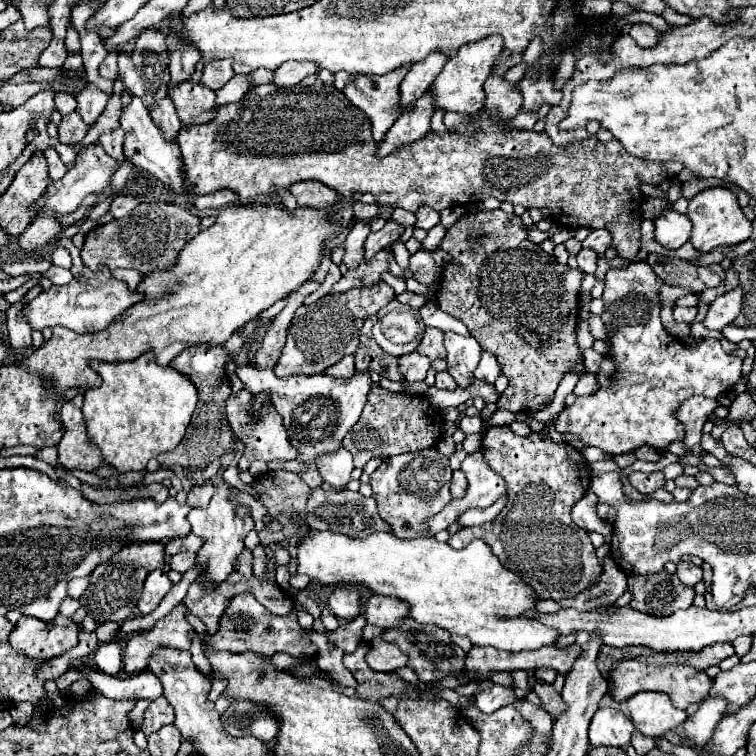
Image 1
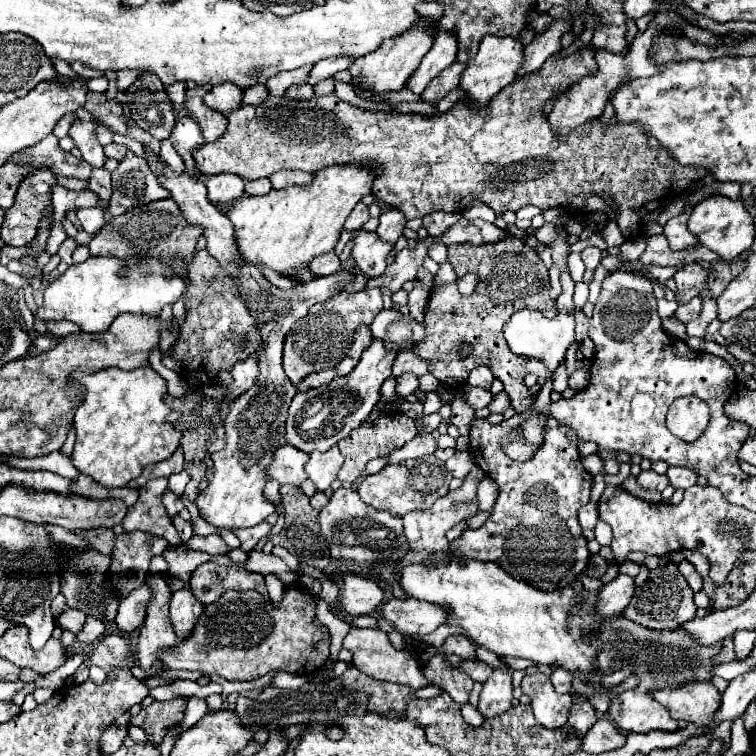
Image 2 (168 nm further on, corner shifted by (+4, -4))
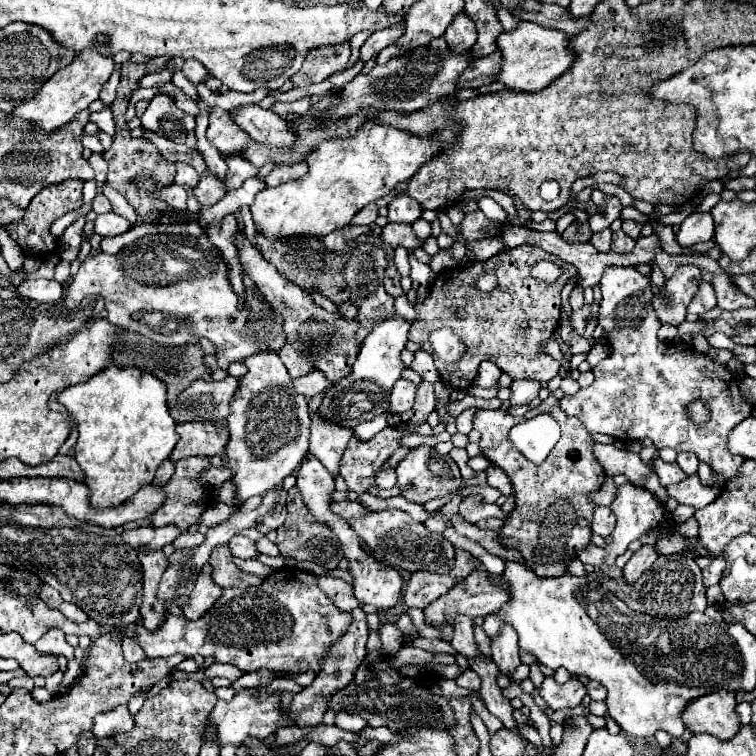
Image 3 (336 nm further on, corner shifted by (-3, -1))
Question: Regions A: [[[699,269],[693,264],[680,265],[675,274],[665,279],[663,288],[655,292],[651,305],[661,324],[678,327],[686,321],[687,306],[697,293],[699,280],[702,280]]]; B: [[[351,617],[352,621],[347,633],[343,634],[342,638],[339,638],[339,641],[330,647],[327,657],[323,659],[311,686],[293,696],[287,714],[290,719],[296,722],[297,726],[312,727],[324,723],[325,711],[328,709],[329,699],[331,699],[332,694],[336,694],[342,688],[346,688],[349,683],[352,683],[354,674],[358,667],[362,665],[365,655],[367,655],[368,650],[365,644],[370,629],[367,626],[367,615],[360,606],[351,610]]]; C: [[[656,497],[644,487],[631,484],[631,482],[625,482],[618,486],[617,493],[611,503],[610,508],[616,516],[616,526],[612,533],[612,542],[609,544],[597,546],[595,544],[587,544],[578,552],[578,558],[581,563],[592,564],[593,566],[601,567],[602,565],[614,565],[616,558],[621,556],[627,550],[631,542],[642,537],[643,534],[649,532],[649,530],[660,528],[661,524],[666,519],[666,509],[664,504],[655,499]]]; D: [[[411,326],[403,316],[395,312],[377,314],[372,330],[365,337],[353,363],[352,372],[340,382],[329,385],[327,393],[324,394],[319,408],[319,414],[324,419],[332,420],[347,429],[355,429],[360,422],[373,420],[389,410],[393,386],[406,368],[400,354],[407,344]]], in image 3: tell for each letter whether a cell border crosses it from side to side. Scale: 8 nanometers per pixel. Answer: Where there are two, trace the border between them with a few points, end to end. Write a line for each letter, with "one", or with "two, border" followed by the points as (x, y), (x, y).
A: one
B: one
C: one
D: one

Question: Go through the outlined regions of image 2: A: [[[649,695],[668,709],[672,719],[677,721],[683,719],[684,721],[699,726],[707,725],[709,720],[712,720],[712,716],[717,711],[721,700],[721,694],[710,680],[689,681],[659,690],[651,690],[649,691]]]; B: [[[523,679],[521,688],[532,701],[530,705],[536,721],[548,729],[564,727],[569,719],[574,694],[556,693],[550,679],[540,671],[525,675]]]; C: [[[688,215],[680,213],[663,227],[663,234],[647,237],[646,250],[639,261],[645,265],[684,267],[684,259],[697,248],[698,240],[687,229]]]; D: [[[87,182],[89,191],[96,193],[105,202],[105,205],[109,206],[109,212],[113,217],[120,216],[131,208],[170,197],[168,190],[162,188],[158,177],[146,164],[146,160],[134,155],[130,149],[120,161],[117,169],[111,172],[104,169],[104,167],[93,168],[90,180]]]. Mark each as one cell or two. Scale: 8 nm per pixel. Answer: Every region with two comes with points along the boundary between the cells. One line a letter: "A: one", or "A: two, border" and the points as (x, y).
A: one
B: one
C: two, border (663, 234), (668, 245), (674, 250), (680, 250), (691, 245), (696, 246)
D: two, border (111, 172), (110, 185), (112, 189), (108, 204)

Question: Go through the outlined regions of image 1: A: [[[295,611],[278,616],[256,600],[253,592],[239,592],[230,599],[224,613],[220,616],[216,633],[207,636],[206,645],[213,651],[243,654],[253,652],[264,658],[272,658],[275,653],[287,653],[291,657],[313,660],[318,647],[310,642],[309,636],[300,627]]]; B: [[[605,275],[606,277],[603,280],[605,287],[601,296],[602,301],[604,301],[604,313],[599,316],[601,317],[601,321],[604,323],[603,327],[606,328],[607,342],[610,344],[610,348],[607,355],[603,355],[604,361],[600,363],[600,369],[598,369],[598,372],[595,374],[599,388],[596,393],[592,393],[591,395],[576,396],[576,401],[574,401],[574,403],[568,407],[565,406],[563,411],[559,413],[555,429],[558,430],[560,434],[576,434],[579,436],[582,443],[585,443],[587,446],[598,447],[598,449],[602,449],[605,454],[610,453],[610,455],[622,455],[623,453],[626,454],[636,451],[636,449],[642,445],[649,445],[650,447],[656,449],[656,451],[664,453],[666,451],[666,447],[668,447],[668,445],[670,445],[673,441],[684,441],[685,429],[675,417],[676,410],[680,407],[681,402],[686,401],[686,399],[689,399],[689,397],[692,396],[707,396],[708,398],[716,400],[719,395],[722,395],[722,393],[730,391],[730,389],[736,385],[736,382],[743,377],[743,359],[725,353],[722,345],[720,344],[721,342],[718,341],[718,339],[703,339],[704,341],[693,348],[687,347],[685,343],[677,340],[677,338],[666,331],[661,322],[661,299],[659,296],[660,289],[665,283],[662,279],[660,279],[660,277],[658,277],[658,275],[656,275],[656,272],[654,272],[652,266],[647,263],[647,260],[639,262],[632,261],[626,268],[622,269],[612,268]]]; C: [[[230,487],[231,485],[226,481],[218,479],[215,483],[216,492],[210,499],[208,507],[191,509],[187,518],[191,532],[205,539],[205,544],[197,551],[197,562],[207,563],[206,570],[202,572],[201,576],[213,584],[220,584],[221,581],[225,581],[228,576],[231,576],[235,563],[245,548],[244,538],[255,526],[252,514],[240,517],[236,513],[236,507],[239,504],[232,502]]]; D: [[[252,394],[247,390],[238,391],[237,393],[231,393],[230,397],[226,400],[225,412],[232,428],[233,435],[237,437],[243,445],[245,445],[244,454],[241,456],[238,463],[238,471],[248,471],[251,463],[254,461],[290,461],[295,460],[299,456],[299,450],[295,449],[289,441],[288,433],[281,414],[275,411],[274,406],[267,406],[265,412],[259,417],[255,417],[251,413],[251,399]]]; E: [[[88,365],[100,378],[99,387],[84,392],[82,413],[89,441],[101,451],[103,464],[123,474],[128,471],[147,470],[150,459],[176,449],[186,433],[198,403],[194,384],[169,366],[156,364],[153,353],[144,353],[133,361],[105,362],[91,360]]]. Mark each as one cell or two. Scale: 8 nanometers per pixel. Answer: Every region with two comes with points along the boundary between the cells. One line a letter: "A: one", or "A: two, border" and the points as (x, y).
A: one
B: one
C: one
D: one
E: one

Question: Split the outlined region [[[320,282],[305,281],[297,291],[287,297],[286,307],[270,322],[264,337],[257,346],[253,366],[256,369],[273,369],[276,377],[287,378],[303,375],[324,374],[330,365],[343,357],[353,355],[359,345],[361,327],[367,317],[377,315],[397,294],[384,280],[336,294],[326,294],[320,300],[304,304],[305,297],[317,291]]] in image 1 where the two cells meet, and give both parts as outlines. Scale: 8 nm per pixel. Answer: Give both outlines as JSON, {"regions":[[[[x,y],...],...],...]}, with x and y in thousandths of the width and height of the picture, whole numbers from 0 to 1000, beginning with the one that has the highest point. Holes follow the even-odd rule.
{"regions":[[[[410,368],[380,393],[378,406],[357,425],[358,429],[351,438],[349,446],[345,446],[344,456],[340,458],[337,472],[335,472],[336,487],[348,489],[361,488],[365,484],[366,472],[377,455],[378,439],[389,421],[389,413],[402,402],[403,393],[419,385],[422,378],[423,373]]],[[[503,370],[495,377],[431,389],[411,402],[399,402],[389,413],[389,421],[381,431],[377,455],[361,487],[362,495],[369,500],[386,499],[397,493],[401,496],[429,495],[429,489],[437,487],[437,483],[470,467],[481,423],[499,417],[500,411],[524,392],[521,382],[508,370]]]]}

